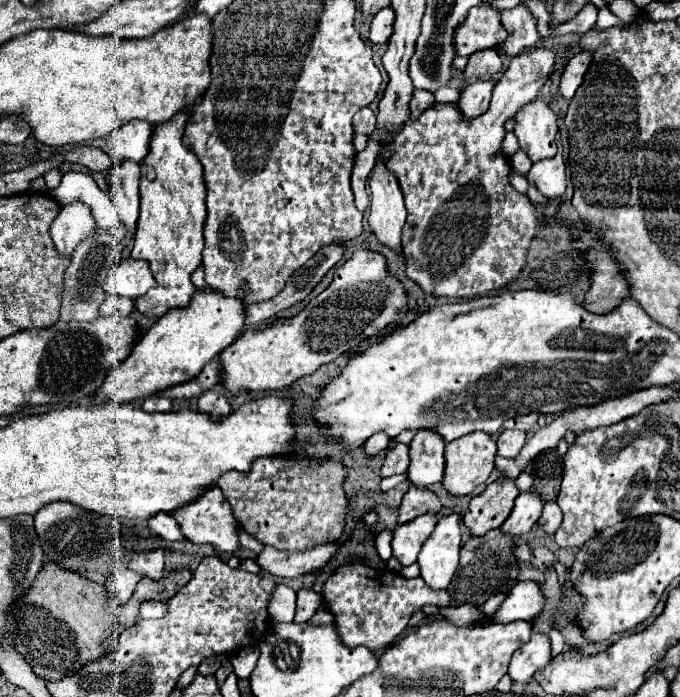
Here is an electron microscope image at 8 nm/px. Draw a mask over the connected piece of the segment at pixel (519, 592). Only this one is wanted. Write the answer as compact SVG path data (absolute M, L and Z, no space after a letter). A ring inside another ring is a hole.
M533 581L517 583L497 611L487 617L491 623L509 623L509 621L529 621L537 617L545 607L545 595L541 587Z

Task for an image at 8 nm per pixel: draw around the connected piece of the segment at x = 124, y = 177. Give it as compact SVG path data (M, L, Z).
M129 159L113 165L109 171L109 194L113 197L122 223L133 231L139 217L139 181L141 165Z

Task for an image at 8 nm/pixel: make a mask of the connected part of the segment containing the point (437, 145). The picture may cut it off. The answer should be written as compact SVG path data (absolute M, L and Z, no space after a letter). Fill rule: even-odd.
M535 47L515 55L501 81L493 87L493 99L487 113L467 121L459 117L457 105L435 103L419 119L409 119L395 135L395 143L391 141L387 145L389 151L395 151L387 159L387 169L397 175L407 207L407 221L401 233L409 269L407 275L415 279L425 293L443 297L487 295L505 287L525 267L525 253L537 235L539 223L531 201L509 185L509 159L501 151L501 141L505 137L503 125L521 109L521 105L537 97L539 89L553 73L553 63L555 49L547 47Z

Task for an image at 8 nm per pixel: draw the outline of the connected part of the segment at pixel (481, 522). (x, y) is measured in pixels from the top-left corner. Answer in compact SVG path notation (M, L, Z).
M495 481L487 489L473 497L463 517L465 527L475 537L483 537L489 529L497 529L509 517L515 497L519 495L515 481Z

